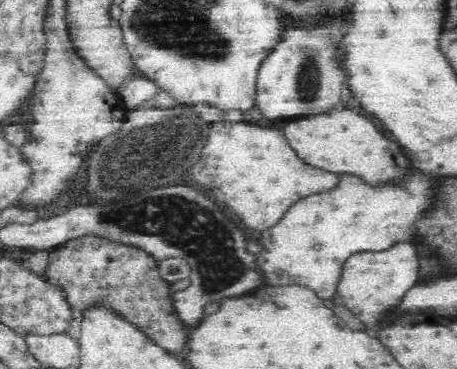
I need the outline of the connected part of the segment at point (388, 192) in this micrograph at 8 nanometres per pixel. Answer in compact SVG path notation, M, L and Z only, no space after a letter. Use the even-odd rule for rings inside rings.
M414 169L414 175L406 178L400 186L382 187L370 187L355 175L339 174L338 183L330 191L298 199L274 227L270 227L266 233L260 233L256 239L264 249L256 255L256 265L264 275L264 283L310 287L320 299L330 299L336 293L342 264L351 255L365 251L384 251L398 240L413 243L413 221L431 204L435 186L430 181L434 175L426 177L416 171Z

